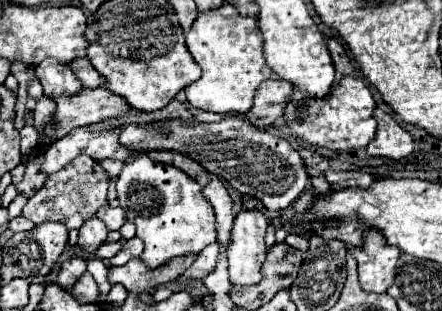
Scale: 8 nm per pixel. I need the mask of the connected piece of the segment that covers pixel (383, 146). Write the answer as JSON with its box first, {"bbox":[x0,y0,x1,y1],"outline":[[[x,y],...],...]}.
{"bbox":[366,107,416,159],"outline":[[[376,107],[374,117],[378,121],[378,129],[376,129],[376,137],[366,147],[368,155],[372,155],[372,157],[390,157],[390,159],[408,157],[416,147],[410,133],[404,131],[392,119],[392,115],[384,113],[380,107]]]}

